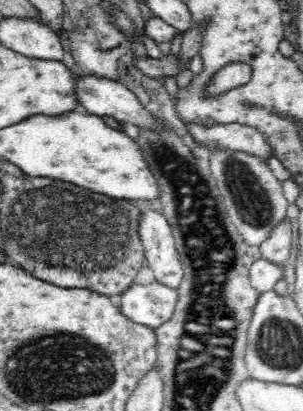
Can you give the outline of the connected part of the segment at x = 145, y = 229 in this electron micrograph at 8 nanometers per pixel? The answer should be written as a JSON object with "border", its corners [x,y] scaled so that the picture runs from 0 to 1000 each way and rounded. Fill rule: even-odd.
{"border":[[[508,509],[465,513],[455,572],[512,679],[561,701],[584,703],[604,676],[604,659],[571,599],[574,584],[554,535],[535,516]]]}

